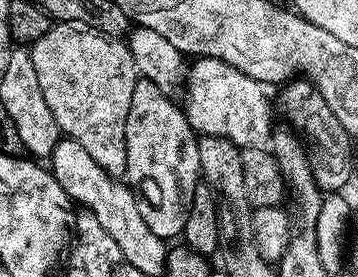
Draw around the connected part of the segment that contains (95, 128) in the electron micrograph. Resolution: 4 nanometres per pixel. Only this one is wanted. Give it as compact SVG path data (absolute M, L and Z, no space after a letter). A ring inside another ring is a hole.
M56 23L50 31L46 31L46 35L42 35L42 39L33 43L30 52L34 75L38 75L38 87L42 87L46 107L50 107L61 134L82 143L90 159L94 159L94 163L107 173L123 174L126 170L126 115L130 115L130 99L134 99L134 87L138 80L136 64L127 44L120 39L105 37L91 27Z

